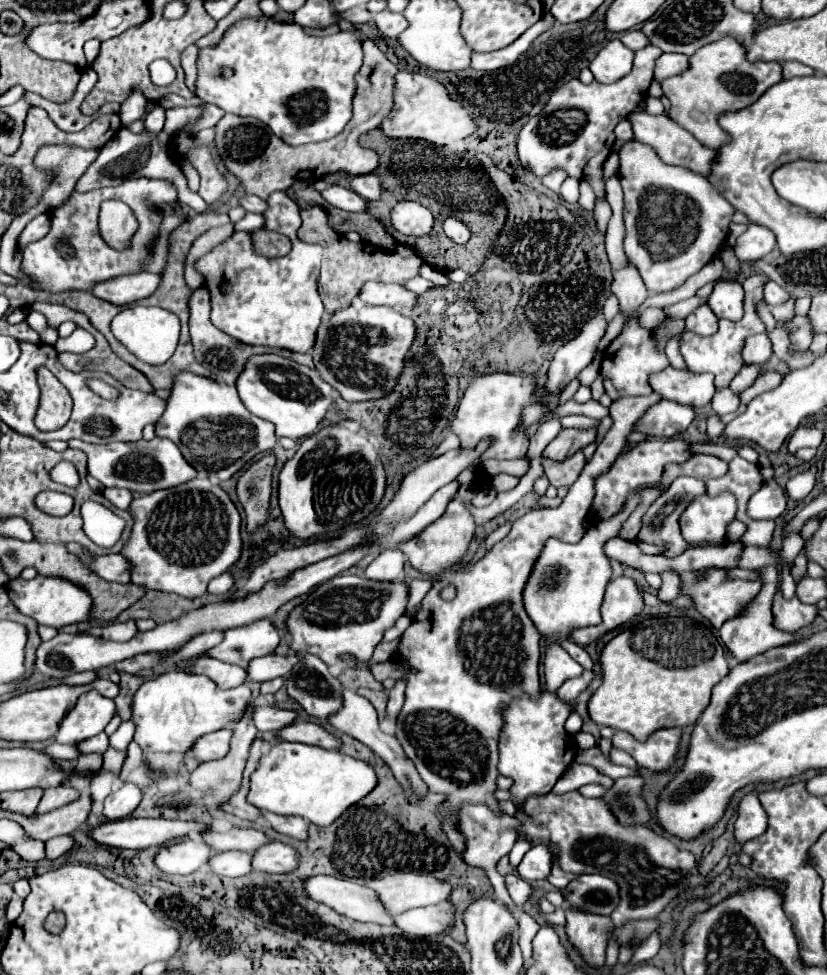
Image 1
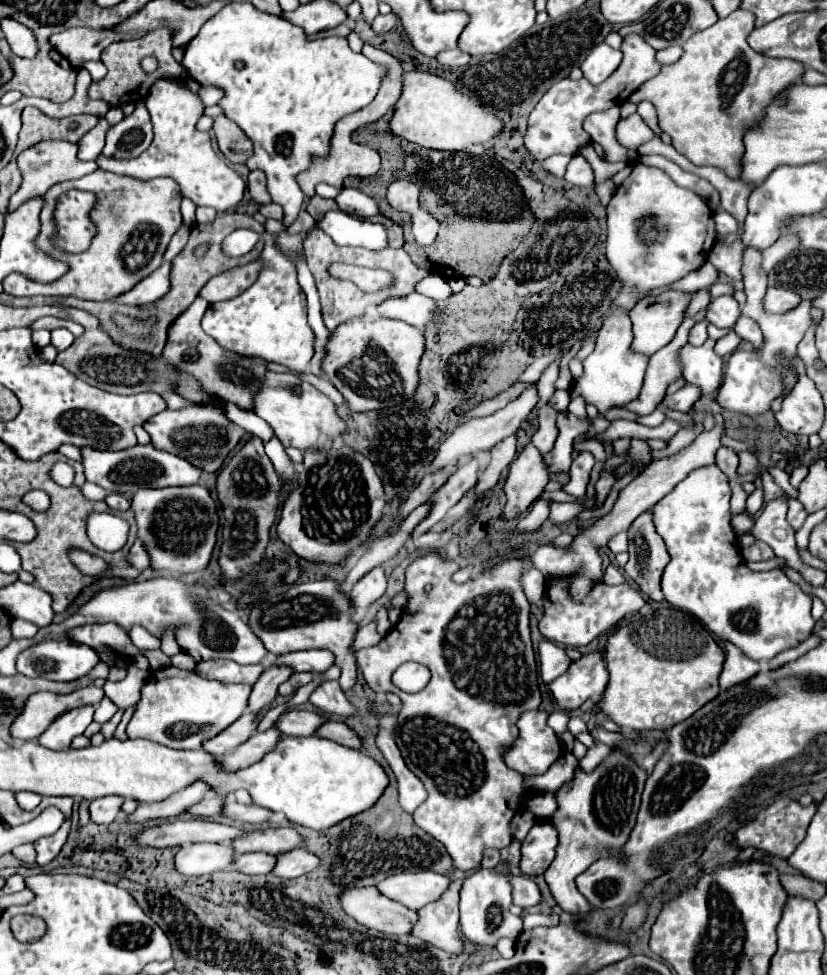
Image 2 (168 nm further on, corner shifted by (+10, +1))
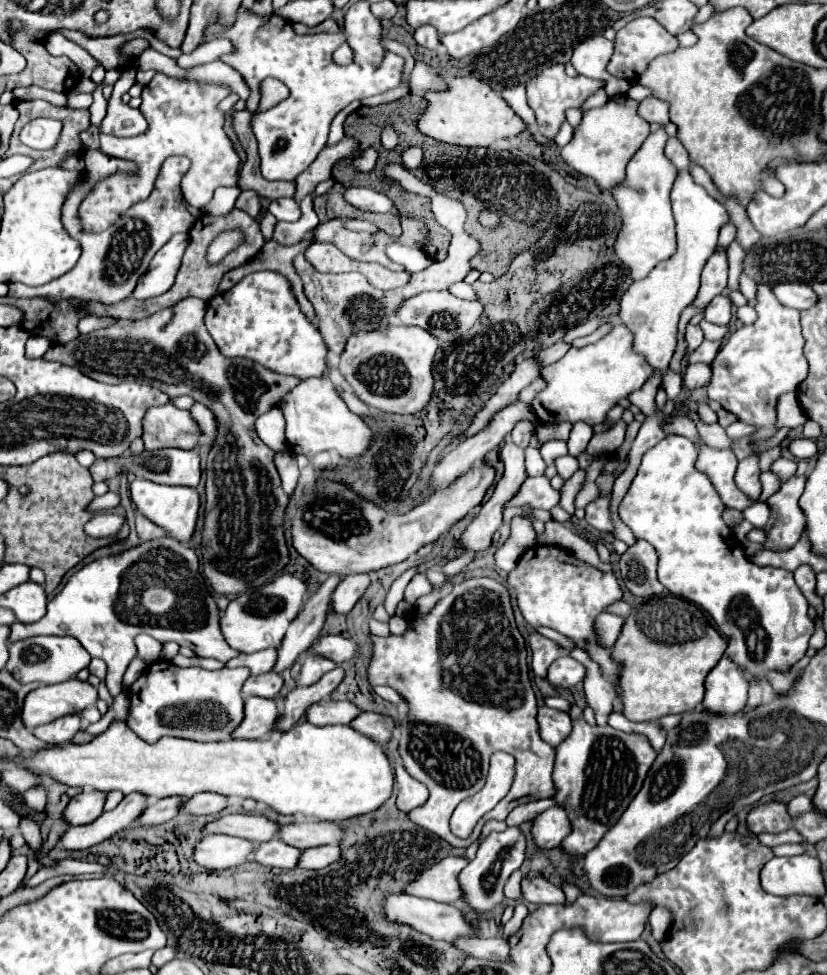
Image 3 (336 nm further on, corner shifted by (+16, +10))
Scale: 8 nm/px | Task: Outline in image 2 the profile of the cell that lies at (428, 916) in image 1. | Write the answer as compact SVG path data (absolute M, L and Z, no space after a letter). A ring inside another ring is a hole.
M454 879L448 891L436 901L418 911L420 921L414 927L414 935L436 945L448 953L462 953L464 941L458 933L458 891L464 879Z

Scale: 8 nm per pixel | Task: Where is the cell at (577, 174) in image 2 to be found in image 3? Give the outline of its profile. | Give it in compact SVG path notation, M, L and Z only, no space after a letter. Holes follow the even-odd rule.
M616 96L608 100L606 106L584 112L582 124L574 130L572 142L562 148L564 162L576 172L594 178L602 188L612 188L616 182L622 182L628 158L632 158L632 154L648 136L648 124L638 116L636 108L636 100L628 96Z

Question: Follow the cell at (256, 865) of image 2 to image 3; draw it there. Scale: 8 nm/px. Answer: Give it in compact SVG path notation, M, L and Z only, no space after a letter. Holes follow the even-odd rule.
M270 840L270 842L262 842L254 846L254 862L264 864L264 866L276 866L276 868L294 868L298 858L300 858L300 850L280 842L280 840Z

